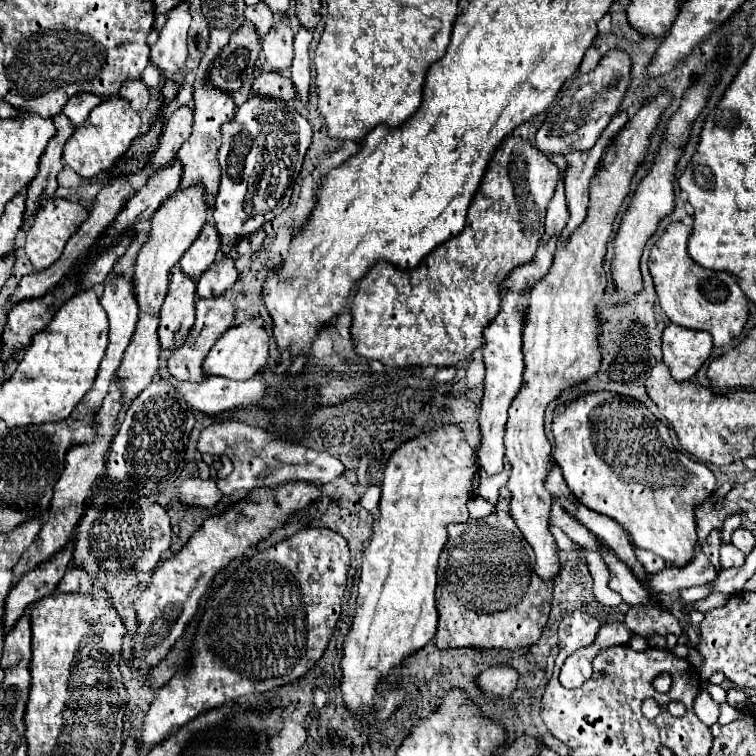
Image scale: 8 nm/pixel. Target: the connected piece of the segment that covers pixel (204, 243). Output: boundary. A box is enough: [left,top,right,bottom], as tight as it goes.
[180,224,220,280]

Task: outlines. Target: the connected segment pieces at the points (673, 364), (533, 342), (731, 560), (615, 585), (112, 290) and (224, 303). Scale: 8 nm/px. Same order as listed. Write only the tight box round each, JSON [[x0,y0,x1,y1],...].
[[662,324,712,382],[506,92,672,580],[720,544,746,568],[602,552,648,606],[86,274,138,406],[168,294,234,382]]

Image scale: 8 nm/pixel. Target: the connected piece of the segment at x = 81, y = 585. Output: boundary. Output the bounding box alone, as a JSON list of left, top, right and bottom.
[58,566,92,594]

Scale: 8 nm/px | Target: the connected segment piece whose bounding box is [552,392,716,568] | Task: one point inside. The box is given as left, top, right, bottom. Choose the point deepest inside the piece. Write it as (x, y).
(618, 459)

